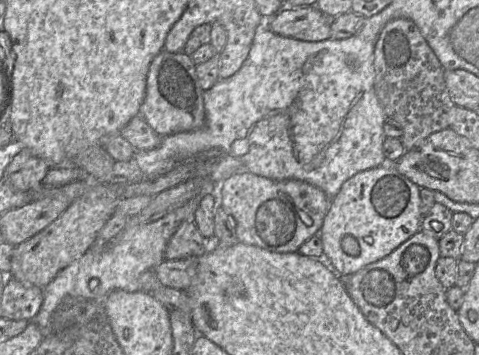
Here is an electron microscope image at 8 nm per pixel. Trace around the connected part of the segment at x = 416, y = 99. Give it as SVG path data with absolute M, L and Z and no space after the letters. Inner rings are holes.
M397 18L384 26L375 46L374 69L375 93L384 109L386 118L391 117L402 126L403 135L400 140L405 151L416 149L432 133L449 128L450 111L455 104L445 84L445 69L413 21Z

